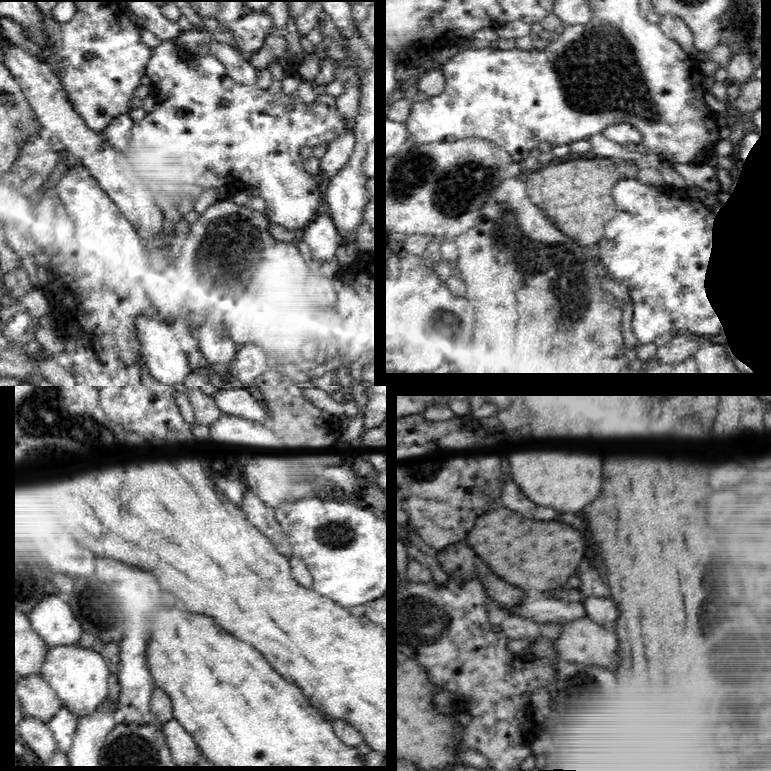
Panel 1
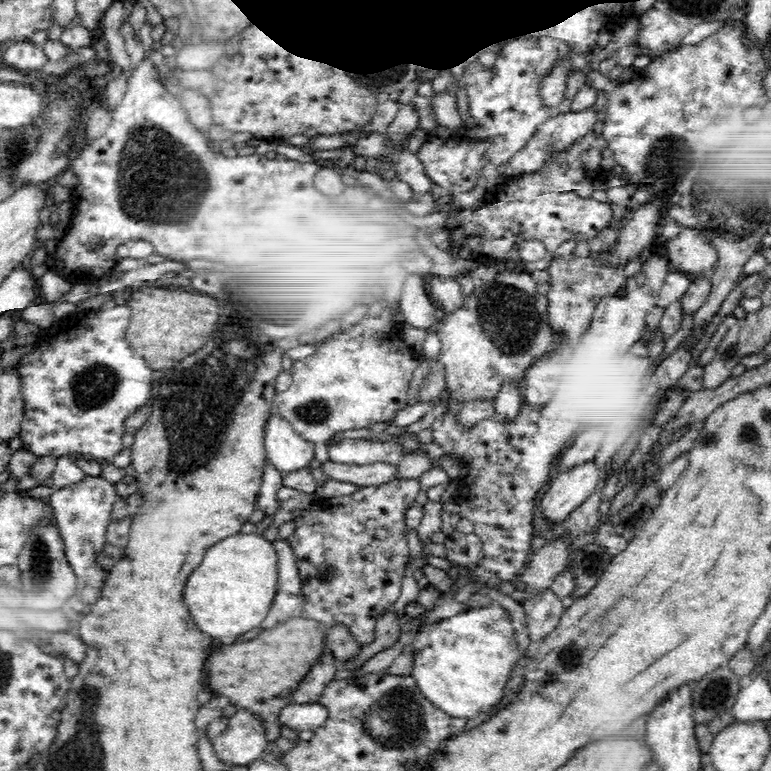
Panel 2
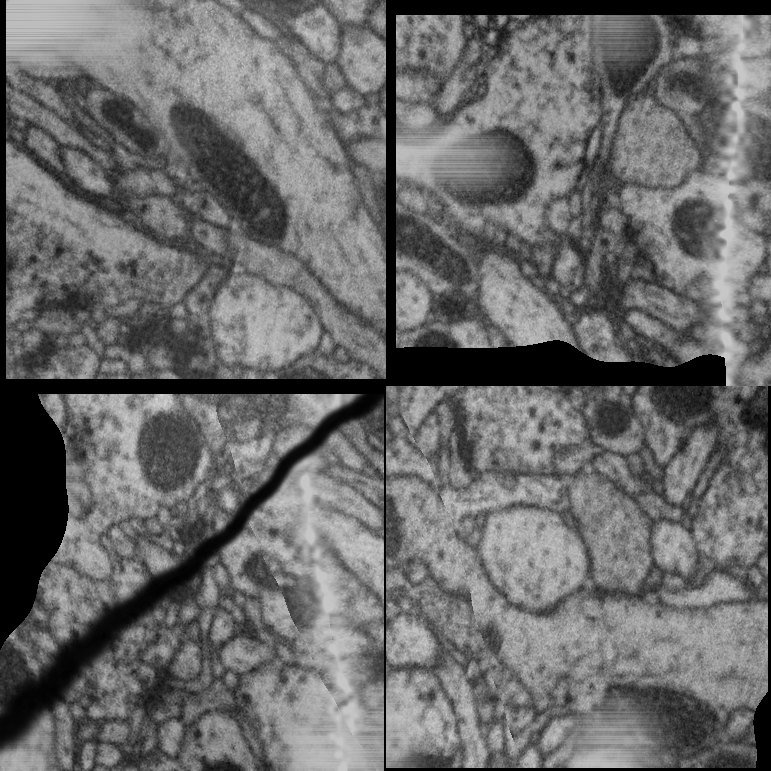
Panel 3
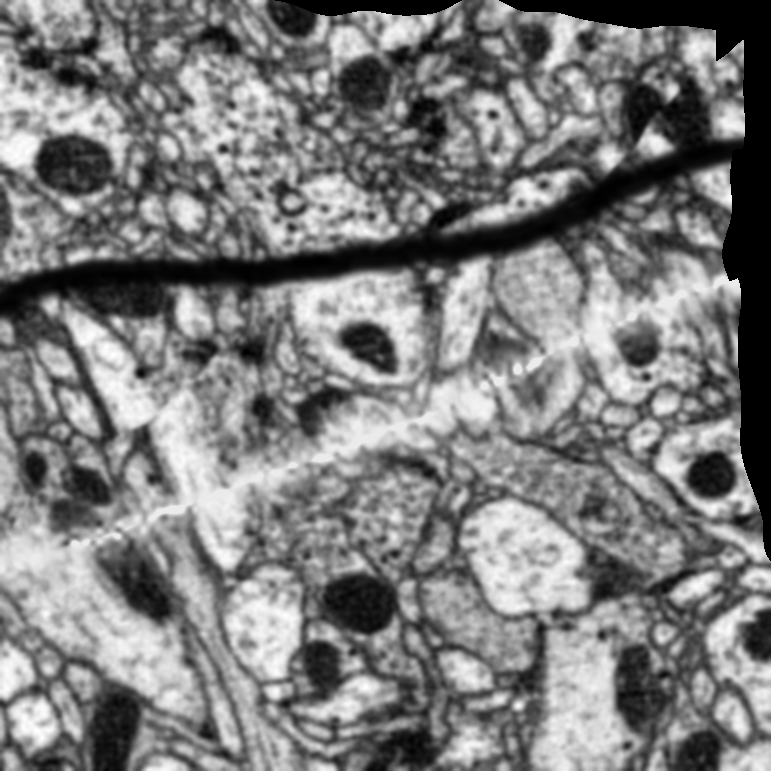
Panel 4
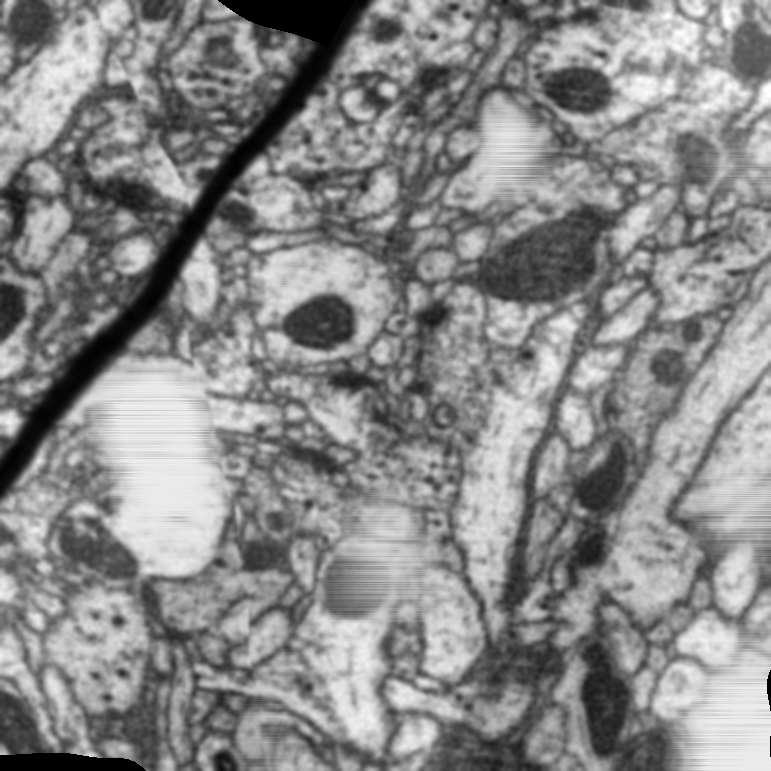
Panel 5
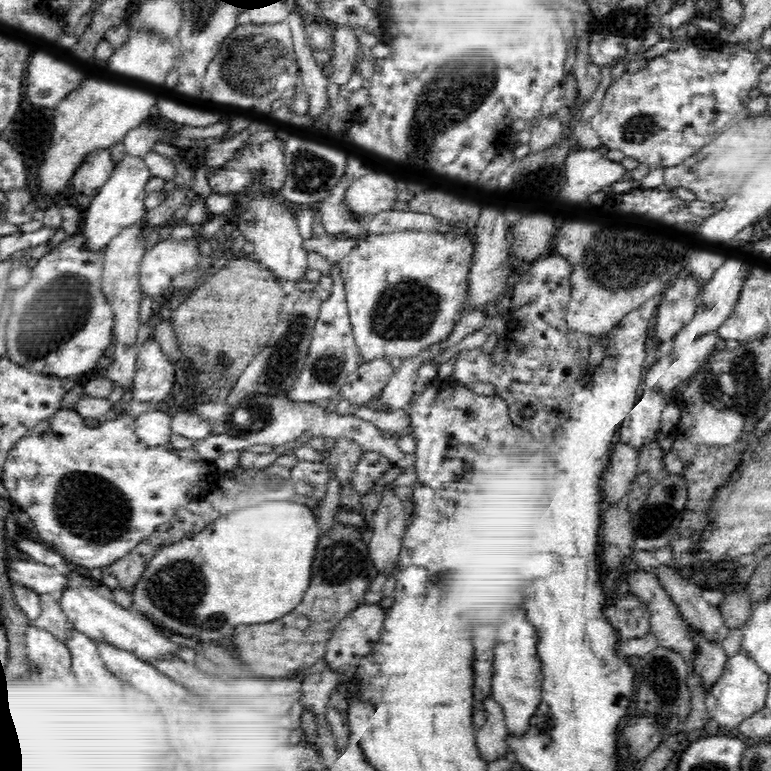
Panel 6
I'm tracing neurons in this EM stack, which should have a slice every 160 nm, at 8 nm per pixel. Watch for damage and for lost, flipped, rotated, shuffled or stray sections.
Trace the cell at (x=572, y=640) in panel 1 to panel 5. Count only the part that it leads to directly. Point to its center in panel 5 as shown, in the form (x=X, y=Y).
(x=267, y=636)

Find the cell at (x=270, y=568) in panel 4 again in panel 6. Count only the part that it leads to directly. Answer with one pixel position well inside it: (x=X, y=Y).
(x=516, y=682)

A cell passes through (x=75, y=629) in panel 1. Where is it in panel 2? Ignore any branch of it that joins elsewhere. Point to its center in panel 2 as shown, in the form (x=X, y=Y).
(x=758, y=703)

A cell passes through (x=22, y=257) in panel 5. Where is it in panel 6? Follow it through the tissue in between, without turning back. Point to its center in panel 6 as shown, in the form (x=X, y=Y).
(x=121, y=201)

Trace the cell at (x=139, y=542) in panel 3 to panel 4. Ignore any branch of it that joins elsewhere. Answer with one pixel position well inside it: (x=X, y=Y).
(x=189, y=212)

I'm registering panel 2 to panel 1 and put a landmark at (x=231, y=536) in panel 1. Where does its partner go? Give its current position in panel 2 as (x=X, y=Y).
(x=573, y=643)

